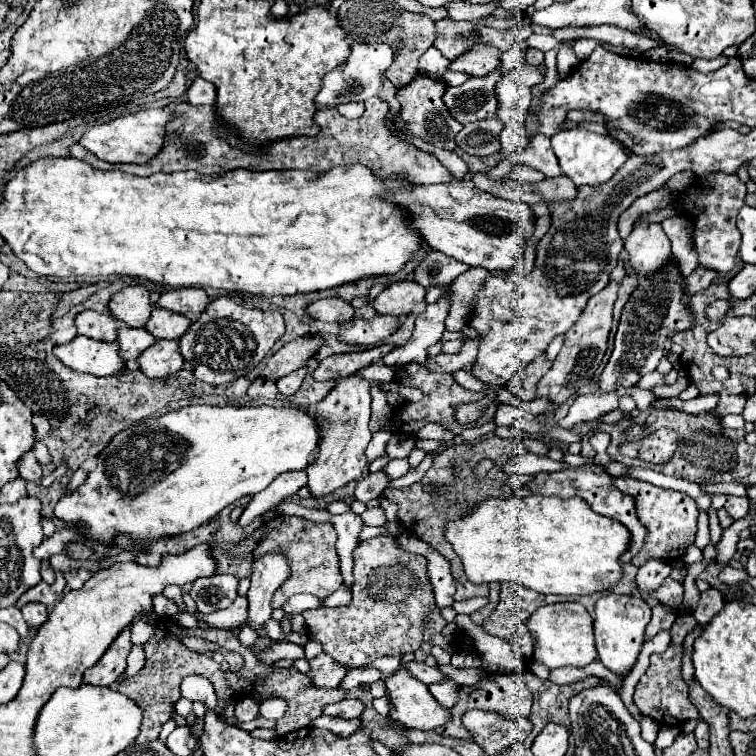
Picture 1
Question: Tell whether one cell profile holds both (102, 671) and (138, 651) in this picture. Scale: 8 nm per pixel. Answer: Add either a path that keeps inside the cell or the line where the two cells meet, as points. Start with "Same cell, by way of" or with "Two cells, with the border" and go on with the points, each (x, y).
Two cells, with the border (125, 680), (124, 675), (126, 675), (126, 669), (128, 667), (127, 657), (133, 646)

